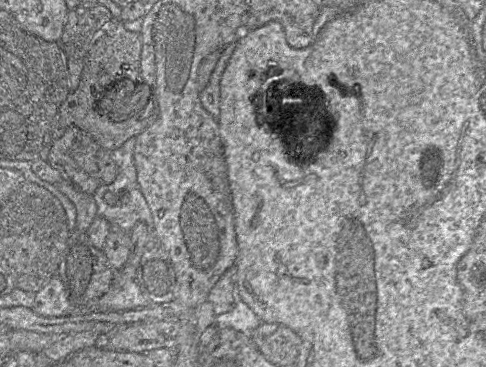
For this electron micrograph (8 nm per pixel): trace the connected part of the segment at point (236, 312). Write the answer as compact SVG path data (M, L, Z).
M234 288L234 308L232 311L229 311L227 313L221 314L219 316L216 316L216 325L217 327L221 329L225 328L231 328L231 329L236 329L243 333L244 335L248 336L251 338L251 335L253 331L261 325L263 322L260 320L260 318L250 309L250 307L245 304L242 299L239 296L239 293L236 288Z

